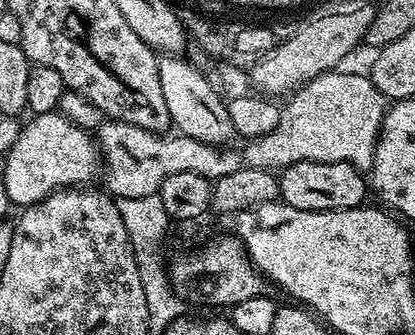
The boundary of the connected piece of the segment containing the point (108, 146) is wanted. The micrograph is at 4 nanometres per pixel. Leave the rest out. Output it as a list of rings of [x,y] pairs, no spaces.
[[[342,70],[317,75],[293,92],[289,96],[290,104],[282,107],[276,129],[264,137],[249,140],[242,159],[231,149],[213,147],[187,135],[149,131],[128,121],[107,118],[96,132],[104,179],[106,175],[105,190],[118,199],[148,197],[156,195],[172,173],[200,173],[200,177],[213,181],[236,173],[243,164],[285,169],[300,161],[320,161],[350,163],[360,172],[369,172],[388,100],[376,89],[369,74],[353,75]]]

